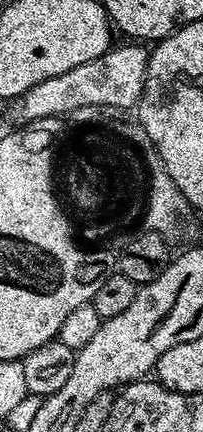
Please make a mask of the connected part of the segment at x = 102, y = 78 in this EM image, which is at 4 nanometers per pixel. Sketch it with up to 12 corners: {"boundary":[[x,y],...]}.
{"boundary":[[114,44],[99,59],[31,87],[21,121],[79,107],[132,110],[150,50]]}

